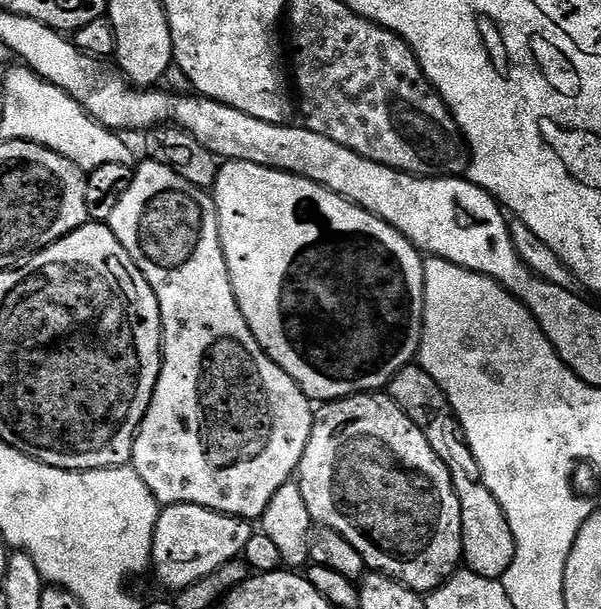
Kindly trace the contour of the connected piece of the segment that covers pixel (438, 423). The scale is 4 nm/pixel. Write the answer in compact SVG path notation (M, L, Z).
M410 365L395 372L393 380L389 382L387 394L401 406L407 417L411 417L411 421L415 421L415 425L419 425L423 437L427 437L427 445L435 449L439 461L447 465L447 473L451 473L463 521L464 566L479 577L500 580L513 564L517 548L515 537L499 501L495 501L491 489L487 489L487 485L481 480L481 470L471 453L465 431L451 401L443 393L435 377L431 377L431 373L427 373L419 365Z

